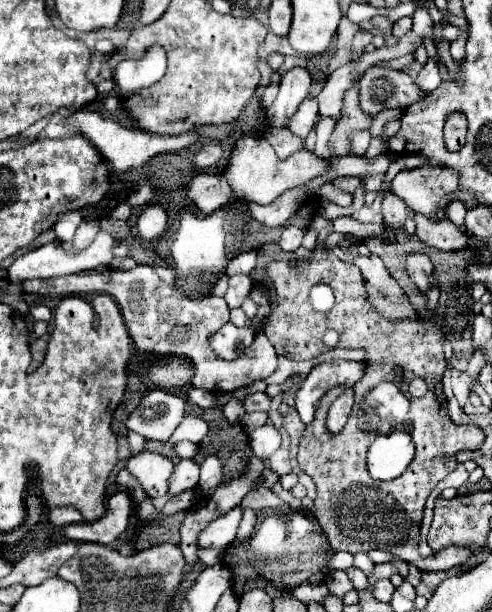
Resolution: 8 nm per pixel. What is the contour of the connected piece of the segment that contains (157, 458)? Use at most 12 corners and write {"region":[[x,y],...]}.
{"region":[[142,452],[126,462],[150,498],[165,495],[174,460]]}

